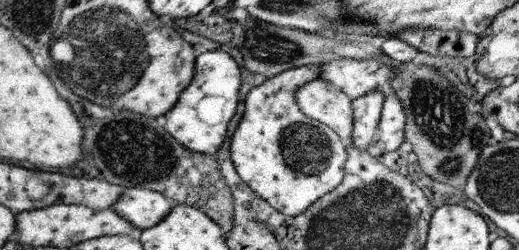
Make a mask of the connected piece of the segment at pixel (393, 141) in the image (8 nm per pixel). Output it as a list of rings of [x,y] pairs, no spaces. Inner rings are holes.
[[[391,90],[385,94],[381,109],[381,118],[377,127],[377,139],[386,151],[396,151],[405,140],[406,115],[398,96]]]

